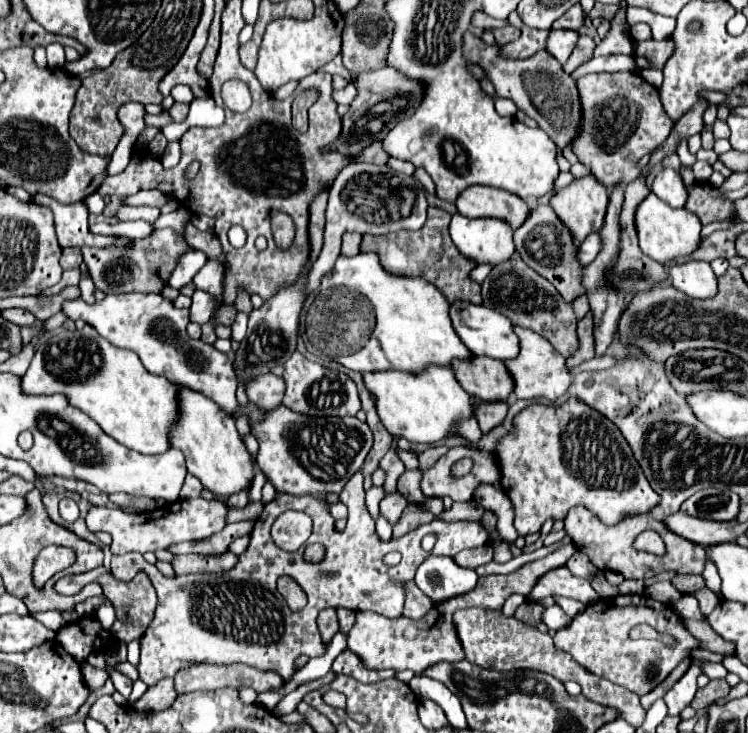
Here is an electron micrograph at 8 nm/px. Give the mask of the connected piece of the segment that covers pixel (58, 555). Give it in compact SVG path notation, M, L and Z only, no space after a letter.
M59 545L45 547L43 551L39 551L39 555L35 557L35 563L33 563L33 585L37 589L43 589L43 585L55 573L59 573L59 569L71 567L73 561L75 561L75 555L71 553L71 549L59 547Z

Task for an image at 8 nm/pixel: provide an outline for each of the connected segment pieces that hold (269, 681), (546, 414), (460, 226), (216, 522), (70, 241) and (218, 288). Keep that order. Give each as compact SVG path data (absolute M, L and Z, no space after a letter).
M191 665L181 669L175 675L175 691L177 693L191 693L191 691L215 691L223 687L241 685L253 687L257 693L281 687L283 679L275 671L261 671L249 665Z
M569 397L563 405L539 405L525 407L513 419L515 431L509 431L495 445L495 461L501 465L501 487L515 505L515 529L521 537L539 533L541 525L551 519L565 519L567 511L575 505L591 509L607 525L619 523L627 515L647 513L659 503L659 495L651 489L639 463L635 461L631 447L621 431L599 411L591 409L583 401Z
M457 213L451 219L449 231L457 249L477 263L499 265L515 251L513 229L503 219L469 219Z
M201 497L197 499L187 499L187 501L175 501L175 503L169 503L169 505L163 505L159 509L153 509L153 511L147 511L147 513L137 513L137 515L127 515L123 513L121 509L111 509L111 507L97 507L97 505L91 505L91 509L87 511L85 515L85 521L87 521L87 527L97 533L97 531L105 531L113 537L113 543L111 543L111 551L115 555L123 555L123 553L131 553L131 551L137 551L137 553L147 553L147 551L159 551L159 549L167 549L169 545L173 543L181 543L181 541L201 541L201 539L207 539L211 537L213 533L219 533L227 523L225 523L225 517L227 517L227 511L229 507L221 501L205 501Z
M43 193L31 195L31 199L35 199L41 205L51 207L51 211L55 213L55 231L57 231L59 245L63 249L65 247L83 247L83 245L91 245L91 247L107 247L107 245L125 245L127 247L129 245L129 241L125 237L101 237L101 235L91 233L85 201L63 205Z
M215 259L207 261L207 265L195 275L193 283L197 289L203 289L215 297L215 301L217 301L215 311L223 305L223 265L219 261L215 261Z

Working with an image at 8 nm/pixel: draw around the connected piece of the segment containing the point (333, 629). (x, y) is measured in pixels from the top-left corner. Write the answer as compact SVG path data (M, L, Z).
M333 607L329 609L323 609L317 617L317 625L319 625L319 631L321 631L321 637L323 637L323 643L329 645L331 639L335 637L335 633L339 631L339 621L337 621L337 613Z

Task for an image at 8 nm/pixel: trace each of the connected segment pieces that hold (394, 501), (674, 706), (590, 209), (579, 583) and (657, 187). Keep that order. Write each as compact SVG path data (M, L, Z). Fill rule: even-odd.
M395 491L395 493L387 495L387 497L381 501L381 511L383 511L383 513L389 517L389 521L395 525L397 519L401 517L405 505L407 505L407 499L403 499L403 495Z
M691 665L689 671L667 691L667 695L663 697L667 707L669 707L669 715L679 715L695 697L695 687L697 687L697 677L701 675L701 667L699 665Z
M585 175L559 189L551 197L551 207L573 233L575 245L581 245L589 233L601 229L607 201L609 193L605 185L599 185L595 177Z
M559 567L559 569L545 573L537 581L537 585L533 587L529 597L531 599L545 599L549 595L563 595L563 597L569 597L569 599L577 599L585 605L591 605L599 599L599 595L591 589L589 581L571 575L567 571L567 567Z
M665 167L659 171L659 175L655 177L653 185L651 185L651 191L665 203L669 203L671 207L679 209L685 205L687 201L687 189L683 185L683 179L679 175L679 171L671 169L671 167Z

